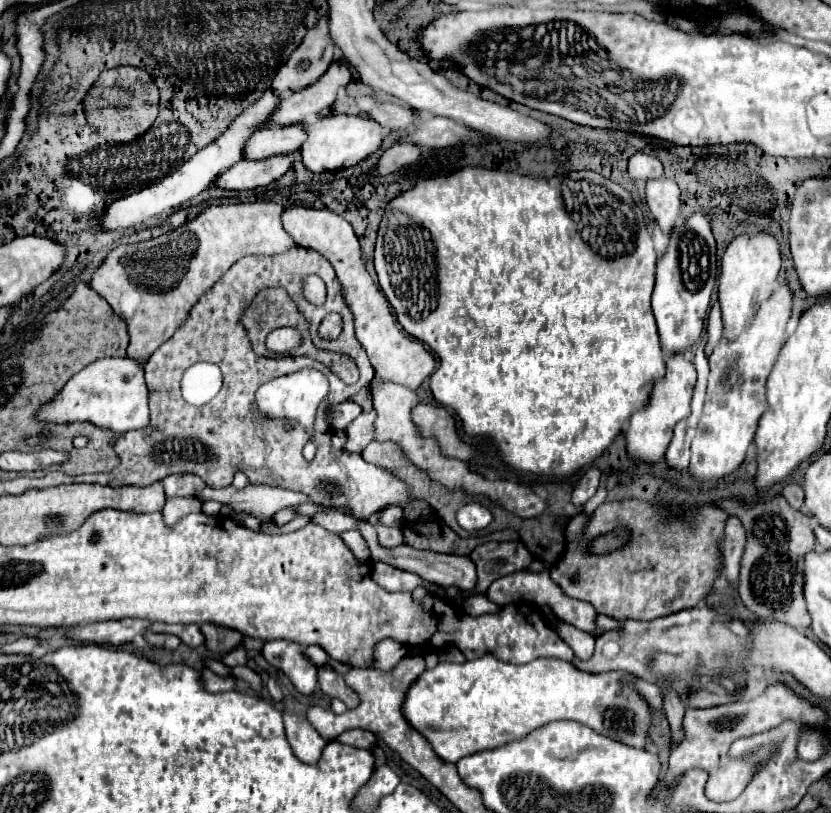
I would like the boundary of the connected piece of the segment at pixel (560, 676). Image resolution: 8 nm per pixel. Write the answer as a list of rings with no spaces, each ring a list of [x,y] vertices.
[[[484,655],[462,665],[438,663],[436,669],[426,671],[408,691],[404,715],[408,723],[430,741],[436,755],[450,763],[458,763],[462,757],[524,739],[534,729],[552,721],[578,721],[604,737],[636,749],[644,749],[652,725],[652,707],[632,687],[638,679],[640,677],[630,671],[610,671],[604,675],[580,673],[572,663],[558,659],[536,659],[528,665],[512,665],[498,661],[494,655]]]

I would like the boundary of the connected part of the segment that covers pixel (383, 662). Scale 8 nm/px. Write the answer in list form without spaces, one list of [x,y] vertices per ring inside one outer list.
[[[386,639],[386,641],[380,641],[376,645],[376,651],[374,651],[374,657],[376,657],[376,669],[392,669],[402,657],[406,655],[406,649],[392,641],[392,639]]]

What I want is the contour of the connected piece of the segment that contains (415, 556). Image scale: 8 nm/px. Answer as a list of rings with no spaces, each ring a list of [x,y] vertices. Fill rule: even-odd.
[[[358,520],[358,531],[362,533],[362,537],[366,539],[368,547],[370,547],[370,553],[372,553],[372,561],[386,561],[390,565],[396,565],[398,569],[406,569],[406,571],[412,571],[416,575],[420,575],[422,579],[430,581],[430,583],[436,583],[440,587],[460,587],[462,591],[472,591],[476,587],[477,582],[477,570],[476,565],[472,563],[470,557],[460,557],[460,555],[440,555],[440,553],[434,553],[434,551],[420,551],[420,549],[414,549],[414,547],[408,547],[408,545],[400,545],[400,547],[394,547],[394,549],[386,549],[386,547],[380,547],[378,545],[378,535],[376,535],[376,529],[365,520]]]

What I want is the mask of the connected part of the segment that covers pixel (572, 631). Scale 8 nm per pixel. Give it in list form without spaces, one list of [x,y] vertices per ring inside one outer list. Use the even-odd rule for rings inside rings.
[[[562,621],[562,625],[558,625],[560,629],[556,629],[556,633],[572,647],[574,655],[580,659],[588,659],[594,651],[594,635],[576,629],[574,625],[568,625]]]

